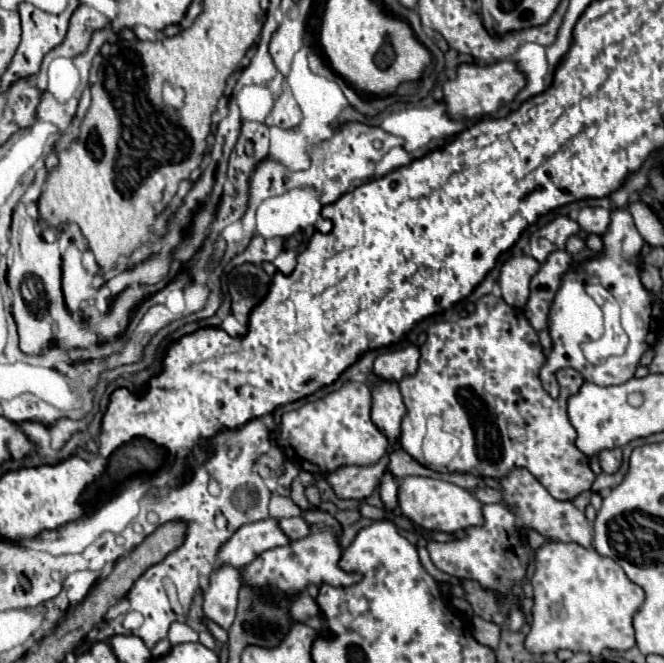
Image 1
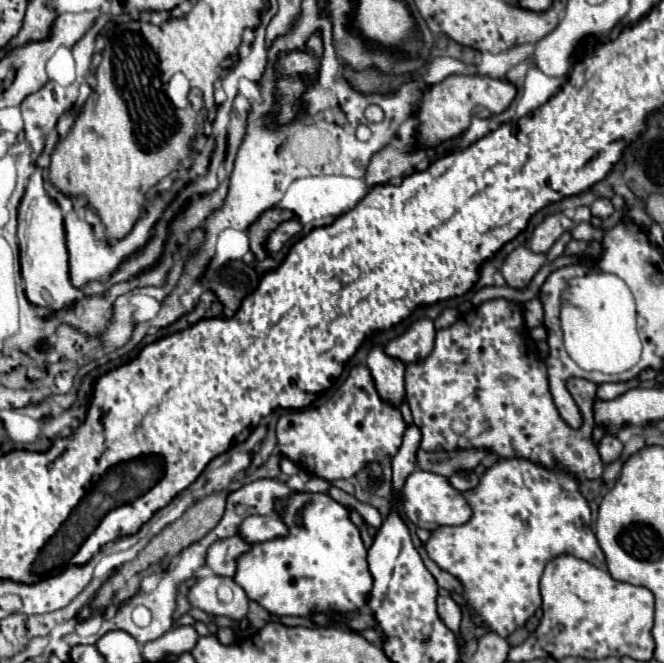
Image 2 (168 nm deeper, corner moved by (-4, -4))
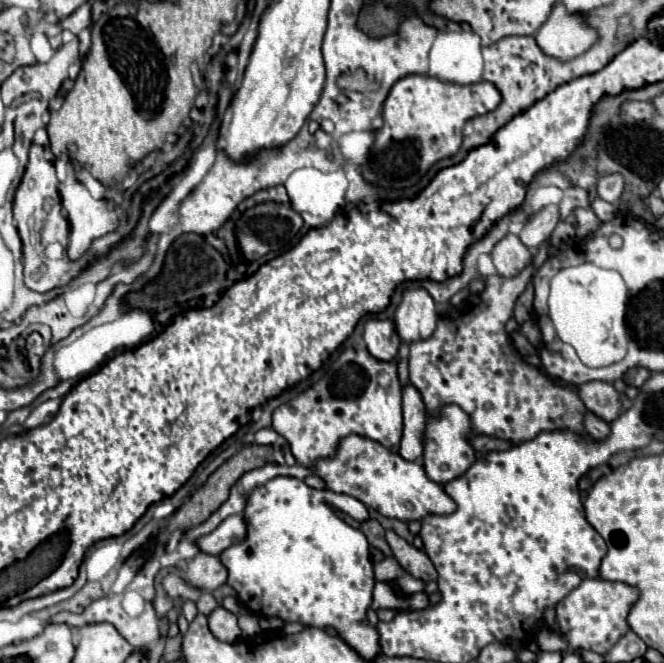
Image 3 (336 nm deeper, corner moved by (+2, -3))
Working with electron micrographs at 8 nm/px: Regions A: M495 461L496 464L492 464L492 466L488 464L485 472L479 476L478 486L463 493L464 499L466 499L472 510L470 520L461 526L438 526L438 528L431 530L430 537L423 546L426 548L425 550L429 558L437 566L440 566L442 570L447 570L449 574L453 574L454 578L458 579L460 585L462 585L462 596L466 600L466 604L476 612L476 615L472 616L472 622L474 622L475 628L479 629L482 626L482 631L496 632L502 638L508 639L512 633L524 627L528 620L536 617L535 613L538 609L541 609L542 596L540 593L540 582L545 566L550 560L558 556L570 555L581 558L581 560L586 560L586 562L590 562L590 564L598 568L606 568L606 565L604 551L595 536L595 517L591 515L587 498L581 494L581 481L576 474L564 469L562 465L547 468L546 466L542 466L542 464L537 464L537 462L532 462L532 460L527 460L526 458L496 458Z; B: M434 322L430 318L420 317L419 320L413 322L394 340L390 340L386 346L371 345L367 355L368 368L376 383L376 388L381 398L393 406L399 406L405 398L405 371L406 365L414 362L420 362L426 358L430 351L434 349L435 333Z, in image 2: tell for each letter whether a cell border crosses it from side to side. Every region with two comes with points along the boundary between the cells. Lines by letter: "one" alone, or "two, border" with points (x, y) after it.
A: one
B: two, border (385, 347), (384, 350), (388, 354), (396, 357), (405, 365)

